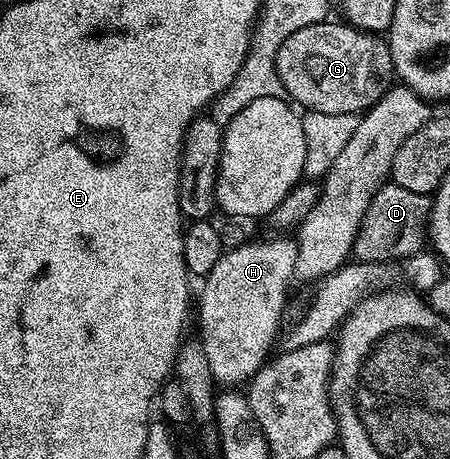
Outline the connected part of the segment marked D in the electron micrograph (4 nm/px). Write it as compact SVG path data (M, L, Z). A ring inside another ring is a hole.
M386 181L373 196L355 237L353 258L357 262L390 263L420 253L429 230L432 199L421 192L409 192L393 181Z

